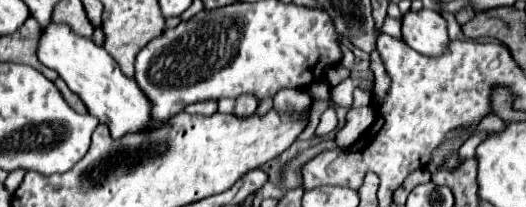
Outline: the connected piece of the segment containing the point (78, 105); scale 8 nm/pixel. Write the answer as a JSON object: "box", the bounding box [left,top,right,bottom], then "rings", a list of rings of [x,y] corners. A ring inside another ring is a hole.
{"box":[54,80,86,114],"rings":[[[56,80],[54,82],[56,86],[58,86],[58,90],[62,92],[62,96],[64,96],[64,100],[70,104],[70,108],[74,108],[78,114],[86,114],[86,106],[84,106],[84,102],[74,94],[74,92],[70,92],[70,88],[64,84],[64,80]]]}

